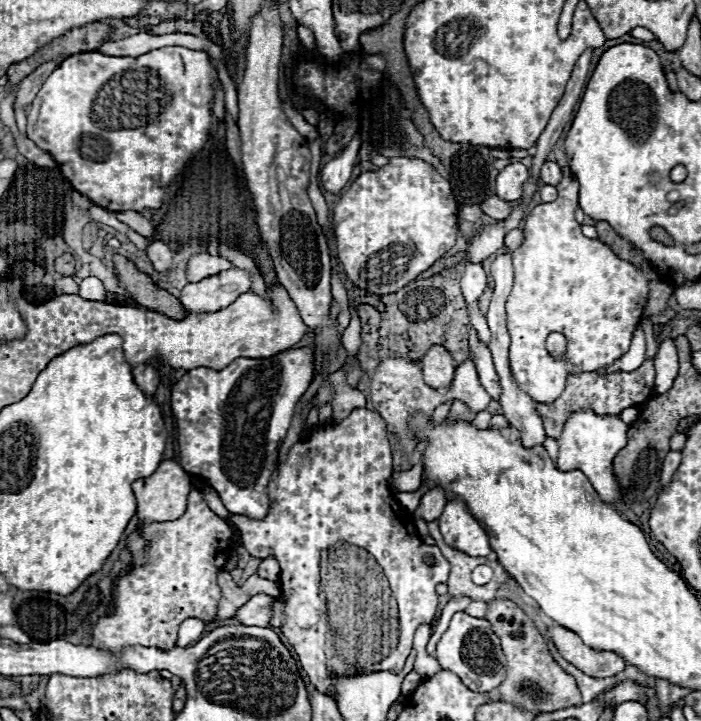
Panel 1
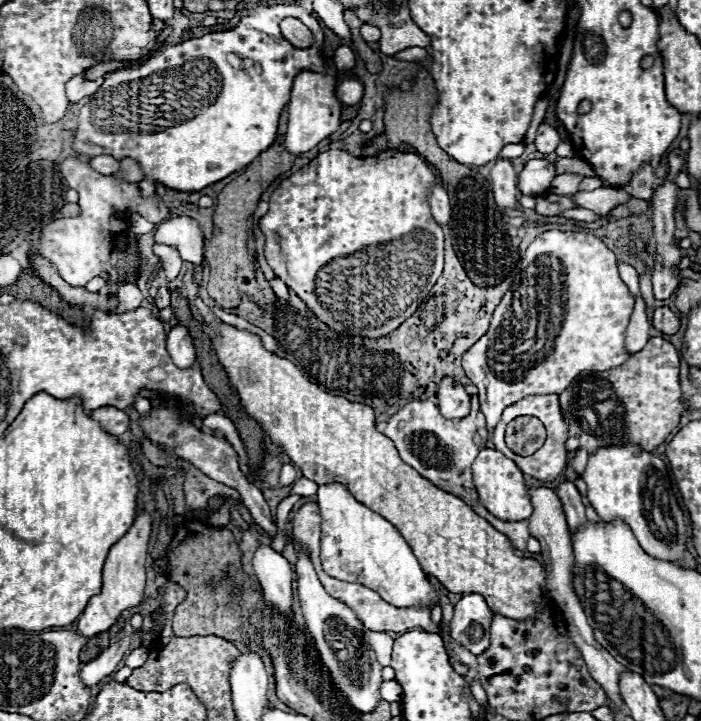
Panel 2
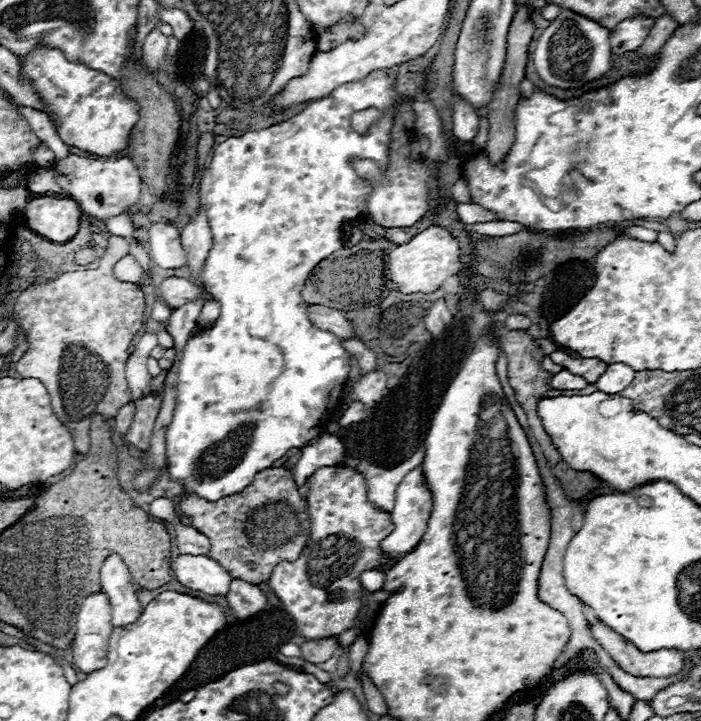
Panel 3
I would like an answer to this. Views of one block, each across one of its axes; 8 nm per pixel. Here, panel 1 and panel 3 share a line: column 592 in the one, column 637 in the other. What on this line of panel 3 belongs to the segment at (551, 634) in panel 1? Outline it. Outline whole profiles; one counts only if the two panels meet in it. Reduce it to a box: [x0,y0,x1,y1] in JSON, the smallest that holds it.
[592,620,684,676]

